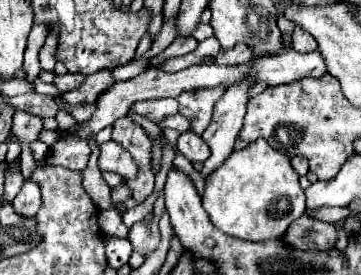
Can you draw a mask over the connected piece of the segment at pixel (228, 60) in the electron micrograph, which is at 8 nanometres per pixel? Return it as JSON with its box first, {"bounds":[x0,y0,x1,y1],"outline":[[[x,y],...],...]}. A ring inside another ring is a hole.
{"bounds":[216,43,254,65],"outline":[[[236,43],[236,47],[230,49],[220,49],[216,55],[216,63],[220,65],[240,65],[246,63],[248,59],[252,59],[254,53],[250,51],[250,47],[246,43]]]}

